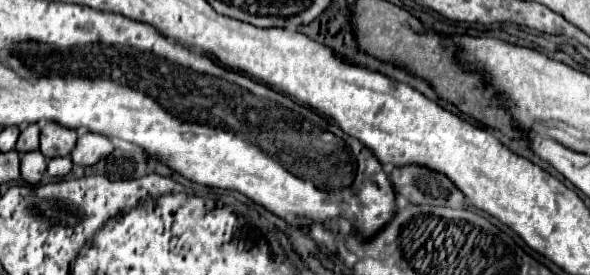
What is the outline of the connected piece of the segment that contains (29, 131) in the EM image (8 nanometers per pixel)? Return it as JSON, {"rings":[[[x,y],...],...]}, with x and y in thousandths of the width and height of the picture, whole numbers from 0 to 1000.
{"rings":[[[51,447],[44,455],[37,476],[34,476],[34,498],[27,513],[27,549],[31,556],[47,556],[47,549],[61,549],[64,542],[64,455],[61,447]]]}

